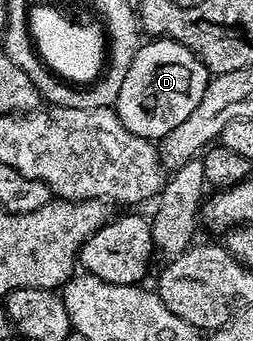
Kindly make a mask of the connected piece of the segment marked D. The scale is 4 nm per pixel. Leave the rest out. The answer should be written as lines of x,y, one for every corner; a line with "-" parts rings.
151,38
140,43
135,51
129,70
125,70
125,82
121,82
121,94
117,94
117,102
113,107
119,113
121,122
129,130
133,130
133,134
158,142
165,134
169,134
169,130
177,130
177,125
185,122
185,118
189,118
189,114
197,110
197,102
201,102
205,95
208,79
207,68
197,58
197,54
193,54
193,50
181,46
181,42
176,40

